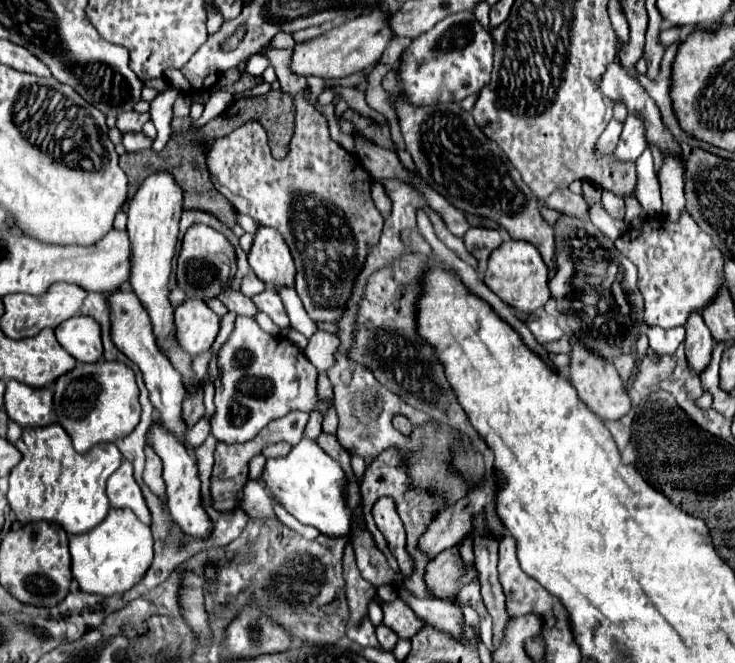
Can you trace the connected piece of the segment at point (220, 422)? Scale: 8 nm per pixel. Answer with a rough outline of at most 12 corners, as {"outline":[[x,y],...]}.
{"outline":[[238,317],[218,351],[210,433],[246,443],[328,411],[316,367]]}

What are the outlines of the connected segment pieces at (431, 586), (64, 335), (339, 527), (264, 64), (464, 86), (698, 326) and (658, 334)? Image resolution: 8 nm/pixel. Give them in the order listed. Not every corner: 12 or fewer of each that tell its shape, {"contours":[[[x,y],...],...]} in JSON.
{"contours":[[[458,545],[432,559],[424,583],[436,599],[454,599],[476,579]],[[74,315],[54,329],[78,361],[102,359],[100,325]],[[316,441],[268,459],[262,481],[302,525],[350,533],[348,475]],[[262,54],[251,56],[245,71],[261,76],[269,66]],[[472,11],[412,39],[400,63],[412,105],[460,103],[492,71]],[[692,313],[686,327],[688,367],[700,375],[712,359],[714,339]],[[650,327],[648,339],[656,353],[674,353],[684,341],[684,327]]]}

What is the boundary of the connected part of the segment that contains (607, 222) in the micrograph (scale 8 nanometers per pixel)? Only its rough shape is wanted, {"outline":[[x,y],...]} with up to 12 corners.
{"outline":[[600,201],[588,203],[588,215],[610,239],[626,231],[624,221],[612,219]]}

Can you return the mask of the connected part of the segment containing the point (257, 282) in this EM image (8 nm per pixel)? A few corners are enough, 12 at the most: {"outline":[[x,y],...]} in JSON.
{"outline":[[254,273],[242,279],[240,291],[248,297],[266,289]]}

